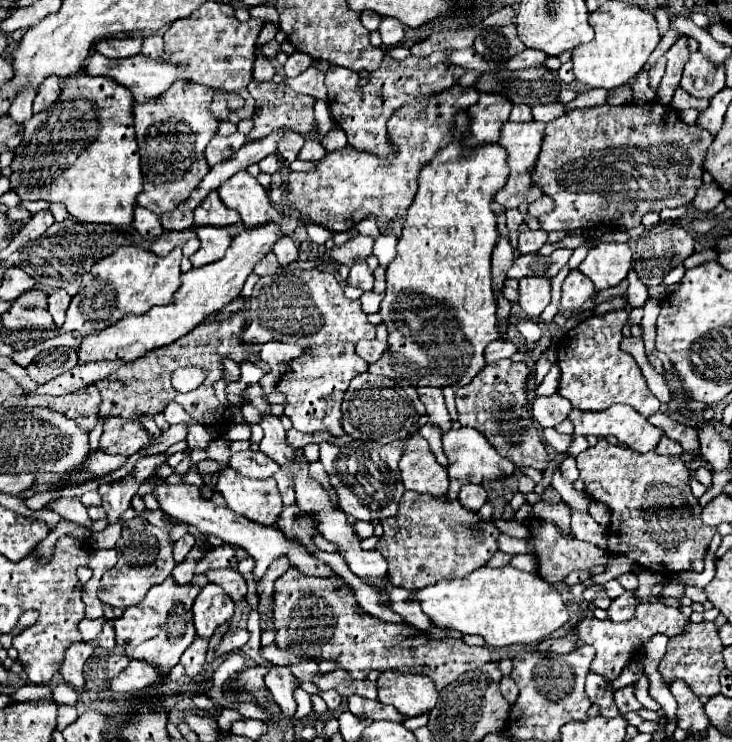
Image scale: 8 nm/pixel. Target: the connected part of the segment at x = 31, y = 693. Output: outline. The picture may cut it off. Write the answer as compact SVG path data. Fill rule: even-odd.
M24 684L20 686L12 698L16 702L24 702L24 700L36 700L36 698L52 698L52 690L50 686L34 686L34 684Z

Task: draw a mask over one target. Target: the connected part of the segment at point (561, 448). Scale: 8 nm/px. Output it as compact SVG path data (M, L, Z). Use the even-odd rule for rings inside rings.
M544 428L542 434L545 443L551 445L558 454L566 454L568 452L572 436L560 434L554 428Z

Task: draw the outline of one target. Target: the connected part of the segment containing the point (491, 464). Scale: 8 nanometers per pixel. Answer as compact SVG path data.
M474 428L450 430L448 434L444 434L442 442L444 442L444 454L448 456L448 462L450 462L448 464L450 486L452 486L452 480L462 480L464 484L484 484L484 482L498 480L502 476L510 476L516 470L516 466L512 466L510 460L500 456L488 444L488 440L484 440L484 436L480 436L480 432L476 432Z

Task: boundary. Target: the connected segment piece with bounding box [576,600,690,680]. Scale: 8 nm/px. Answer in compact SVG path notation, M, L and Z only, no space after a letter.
M660 600L656 602L638 602L634 618L628 622L612 622L612 620L598 620L598 618L584 618L578 626L576 626L576 648L590 644L596 650L594 662L590 672L598 672L600 676L606 676L606 680L614 680L624 666L628 666L634 658L636 652L642 650L642 646L656 634L664 634L668 638L672 636L680 636L686 628L686 624L690 624L688 618L684 618L684 614L678 608L666 606Z

